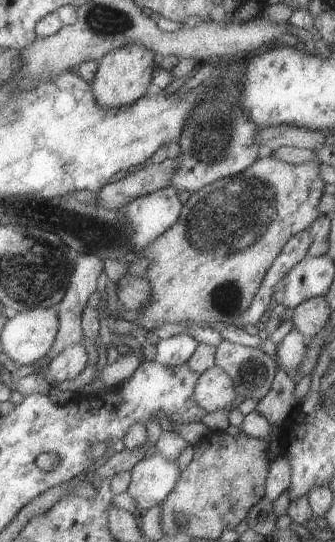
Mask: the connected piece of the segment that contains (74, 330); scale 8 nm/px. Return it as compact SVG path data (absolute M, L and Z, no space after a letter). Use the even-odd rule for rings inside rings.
M92 254L77 255L68 289L59 301L57 310L58 329L46 357L54 359L62 349L78 343L83 337L81 315L90 293L95 291L98 273L103 271L103 263Z

